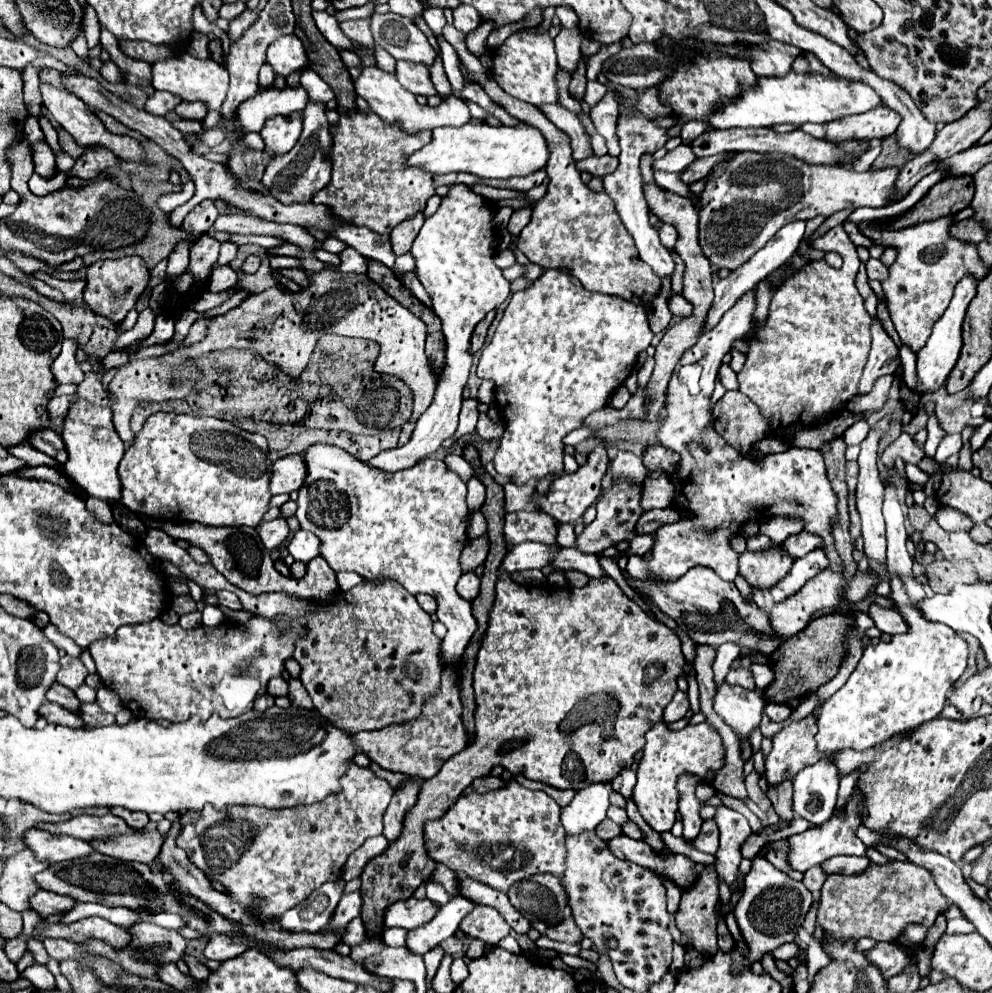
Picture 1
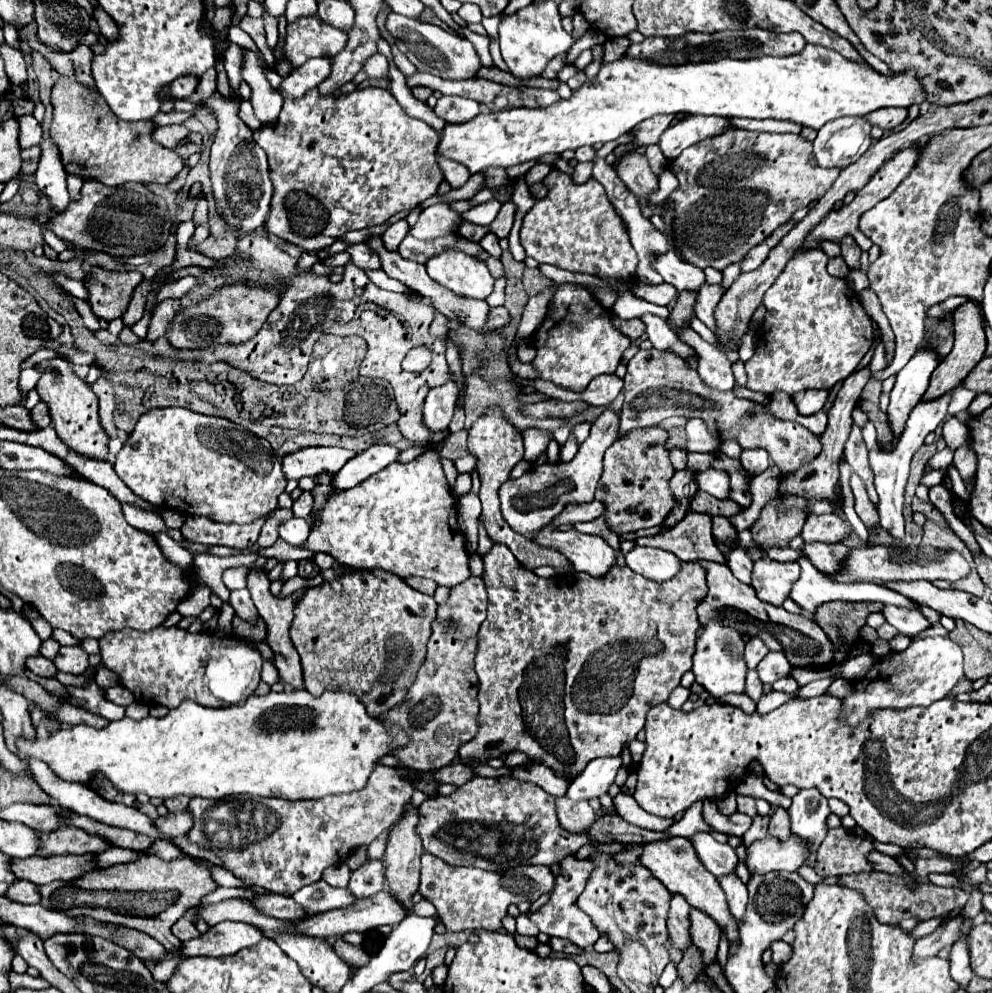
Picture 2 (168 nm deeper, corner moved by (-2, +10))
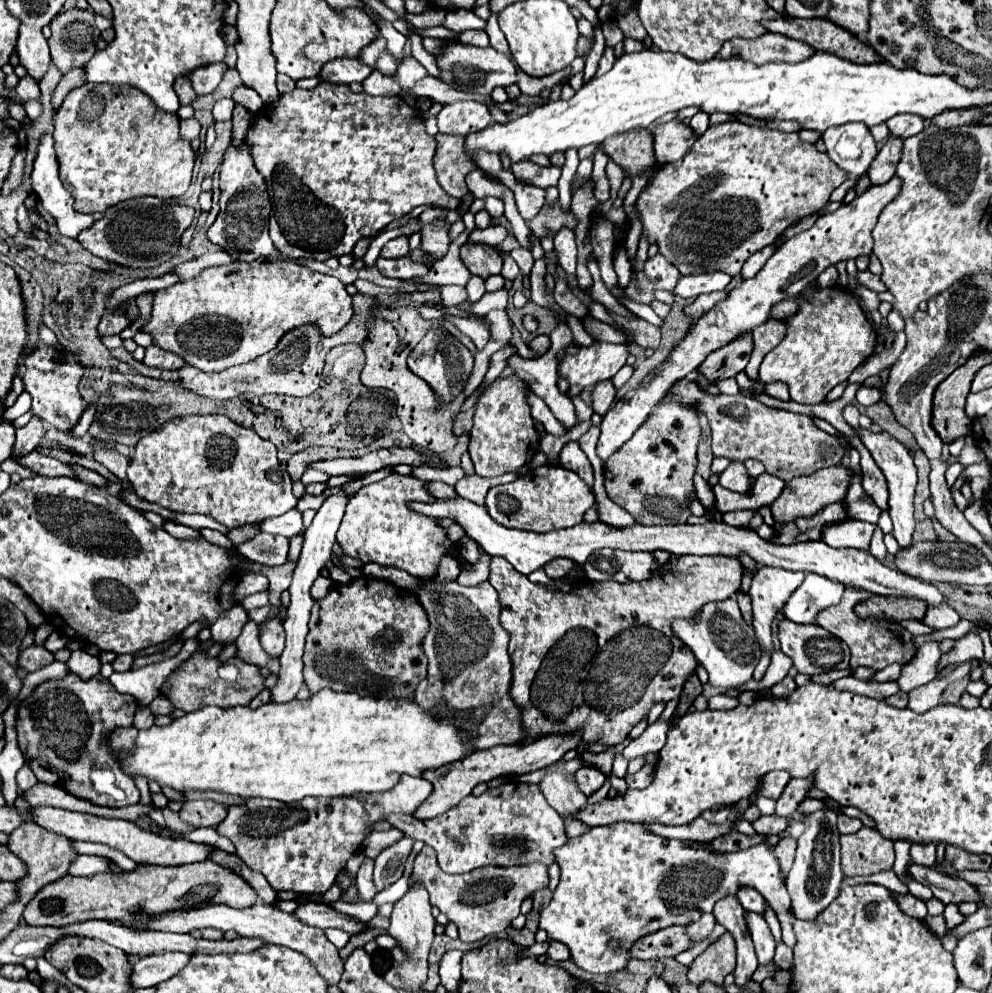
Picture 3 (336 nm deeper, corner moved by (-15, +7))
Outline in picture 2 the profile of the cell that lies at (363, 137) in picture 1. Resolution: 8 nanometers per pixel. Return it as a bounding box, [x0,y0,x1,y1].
[254,88,444,252]

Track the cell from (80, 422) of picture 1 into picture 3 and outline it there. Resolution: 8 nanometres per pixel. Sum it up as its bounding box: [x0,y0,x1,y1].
[23,343,85,431]

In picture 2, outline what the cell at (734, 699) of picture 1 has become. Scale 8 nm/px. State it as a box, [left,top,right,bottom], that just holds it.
[692,622,748,698]

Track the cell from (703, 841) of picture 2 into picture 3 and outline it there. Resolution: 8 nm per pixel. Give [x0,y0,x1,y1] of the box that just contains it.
[739,889,767,915]

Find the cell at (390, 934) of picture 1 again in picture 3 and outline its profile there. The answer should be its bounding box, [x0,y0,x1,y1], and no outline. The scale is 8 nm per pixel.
[324,928,350,949]

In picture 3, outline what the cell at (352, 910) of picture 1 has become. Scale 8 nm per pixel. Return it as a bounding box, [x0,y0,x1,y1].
[373,837,413,891]

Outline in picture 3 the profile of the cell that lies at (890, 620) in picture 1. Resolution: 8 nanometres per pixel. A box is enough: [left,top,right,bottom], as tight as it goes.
[923,603,961,629]

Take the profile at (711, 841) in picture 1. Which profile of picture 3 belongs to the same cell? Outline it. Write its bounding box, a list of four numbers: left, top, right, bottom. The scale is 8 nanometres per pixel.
[753,815,793,835]

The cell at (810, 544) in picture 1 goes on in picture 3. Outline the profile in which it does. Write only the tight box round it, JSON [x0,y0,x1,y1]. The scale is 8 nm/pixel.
[823,519,875,551]

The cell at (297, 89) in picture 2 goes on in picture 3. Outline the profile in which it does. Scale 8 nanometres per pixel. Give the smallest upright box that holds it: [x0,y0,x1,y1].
[321,57,373,83]

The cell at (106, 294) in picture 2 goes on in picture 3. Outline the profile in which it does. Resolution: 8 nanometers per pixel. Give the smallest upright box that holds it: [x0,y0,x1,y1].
[97,313,127,337]

